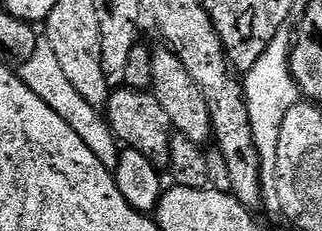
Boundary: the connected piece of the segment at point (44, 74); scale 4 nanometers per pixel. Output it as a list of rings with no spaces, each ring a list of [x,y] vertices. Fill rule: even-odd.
[[[44,36],[38,37],[35,52],[31,52],[31,60],[20,66],[19,73],[23,84],[27,84],[27,88],[31,88],[31,92],[35,92],[35,96],[39,96],[39,100],[43,100],[43,104],[47,104],[51,112],[55,112],[55,116],[67,120],[71,132],[75,132],[75,136],[79,136],[79,140],[83,140],[83,144],[87,144],[87,148],[95,152],[99,164],[103,164],[103,168],[114,171],[119,164],[121,150],[113,130],[102,113],[96,107],[87,104],[87,100],[79,96],[79,92],[75,92],[75,88],[63,73],[58,58],[55,57],[55,48],[51,48],[51,44]]]

